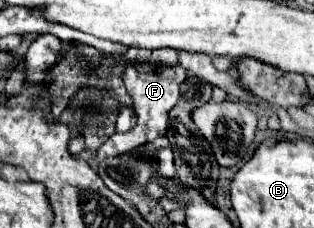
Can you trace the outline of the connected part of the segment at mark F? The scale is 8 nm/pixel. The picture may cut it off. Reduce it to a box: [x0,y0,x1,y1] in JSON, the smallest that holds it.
[94,64,186,162]

